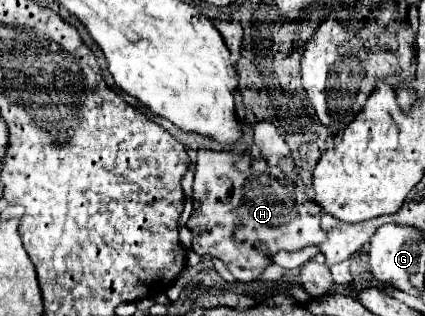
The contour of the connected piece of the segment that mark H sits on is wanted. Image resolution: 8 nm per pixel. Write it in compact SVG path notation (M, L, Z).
M198 148L192 216L186 222L194 232L192 250L200 256L212 254L222 258L240 282L252 282L254 276L258 278L268 268L268 254L316 246L316 242L324 242L326 234L320 226L324 210L302 192L302 186L292 186L284 176L276 178L266 170L270 170L270 164L262 156Z

